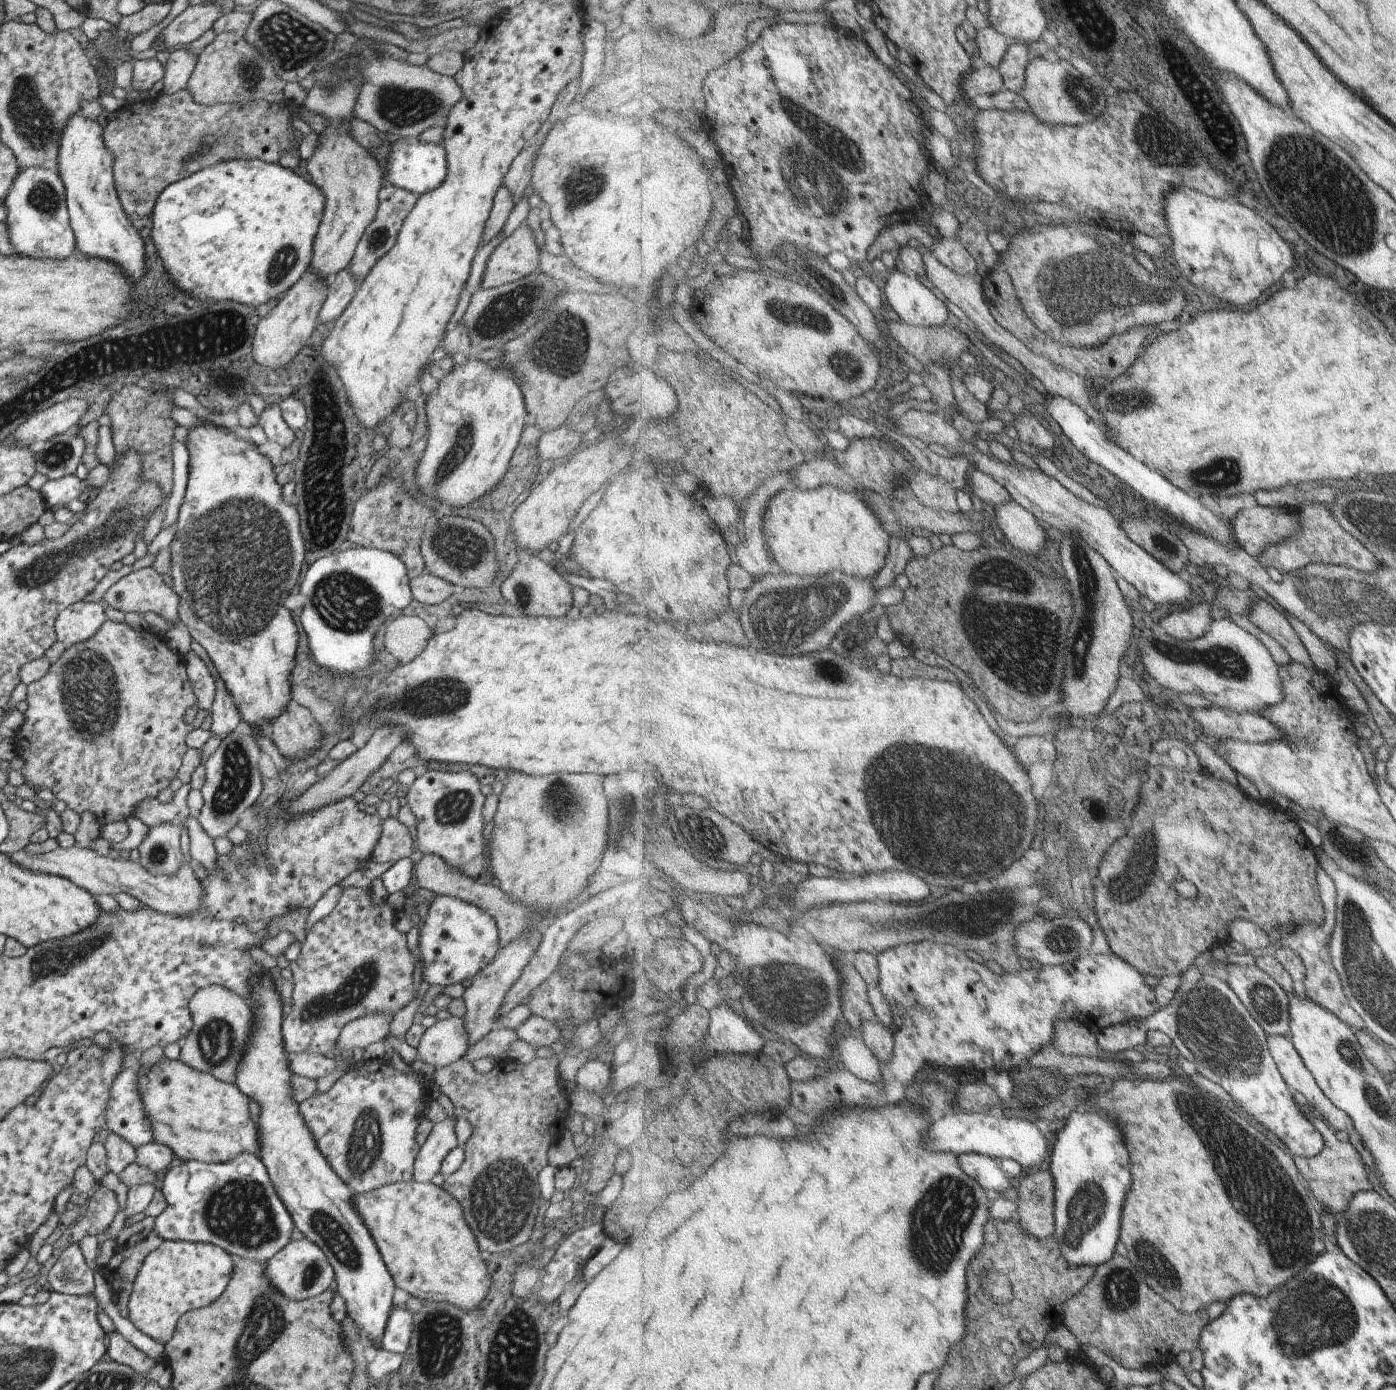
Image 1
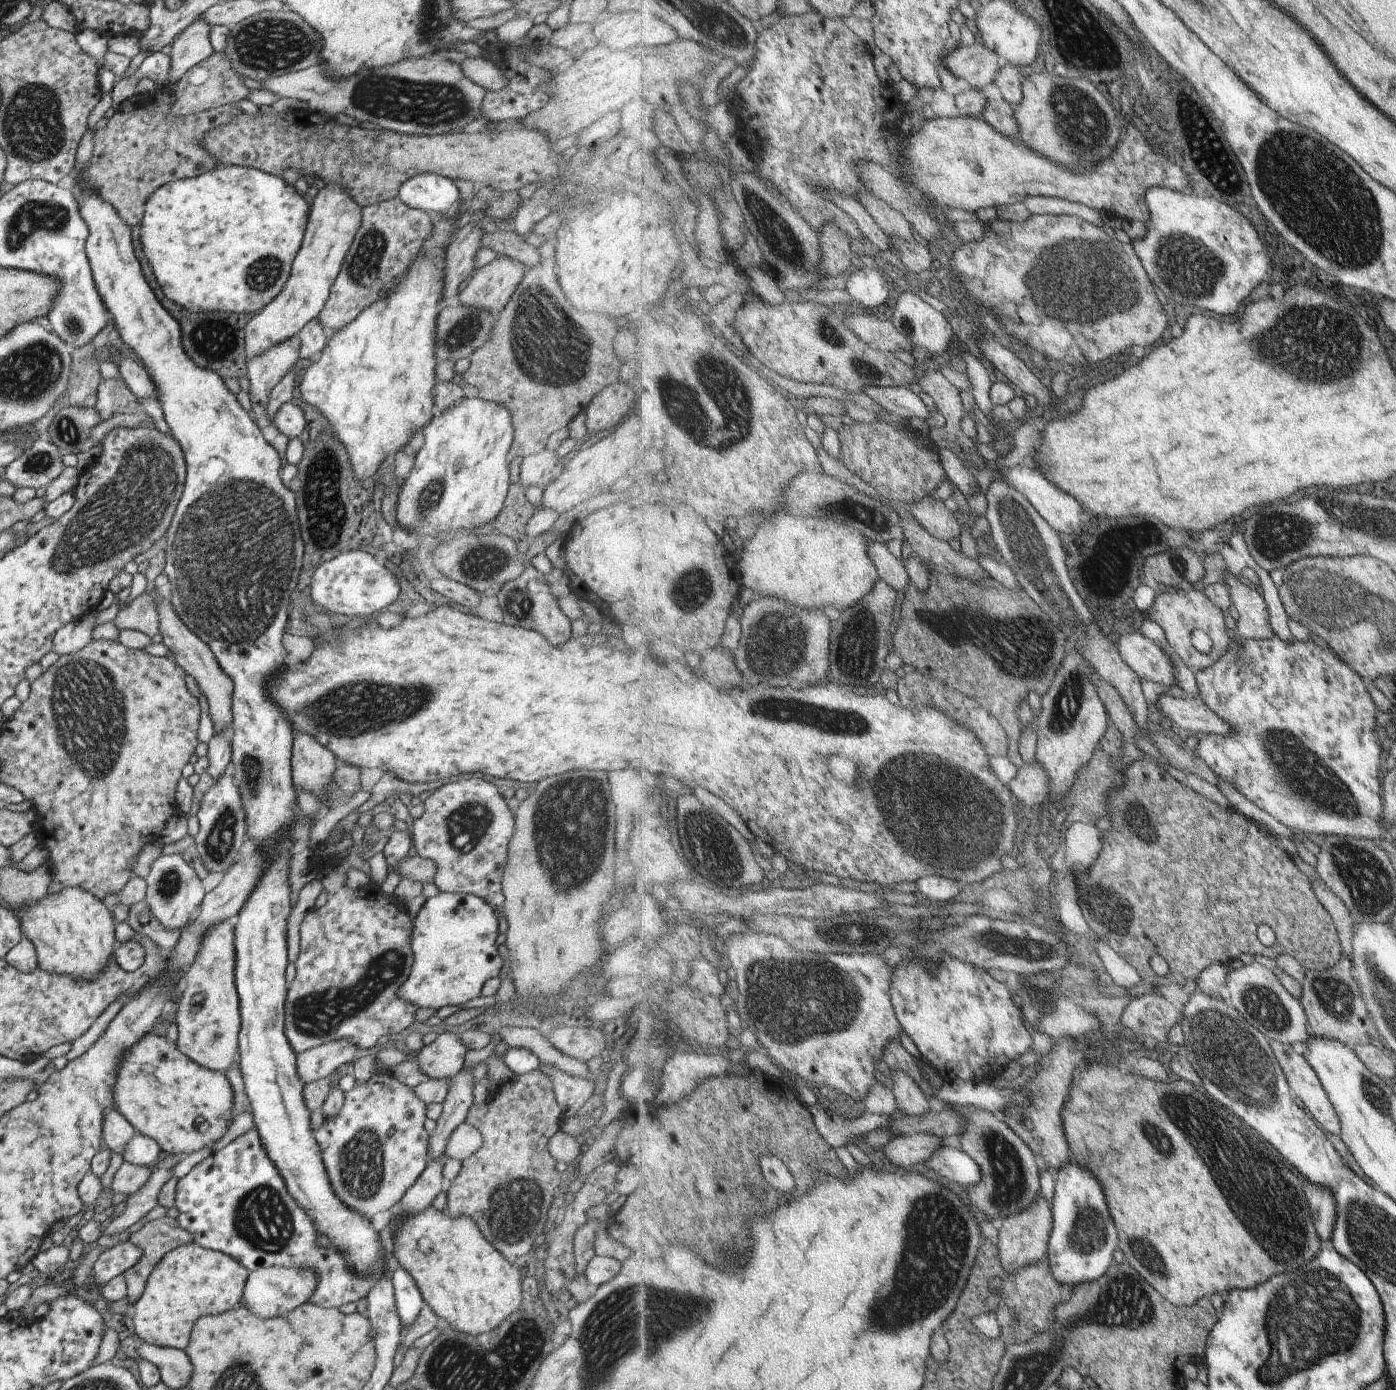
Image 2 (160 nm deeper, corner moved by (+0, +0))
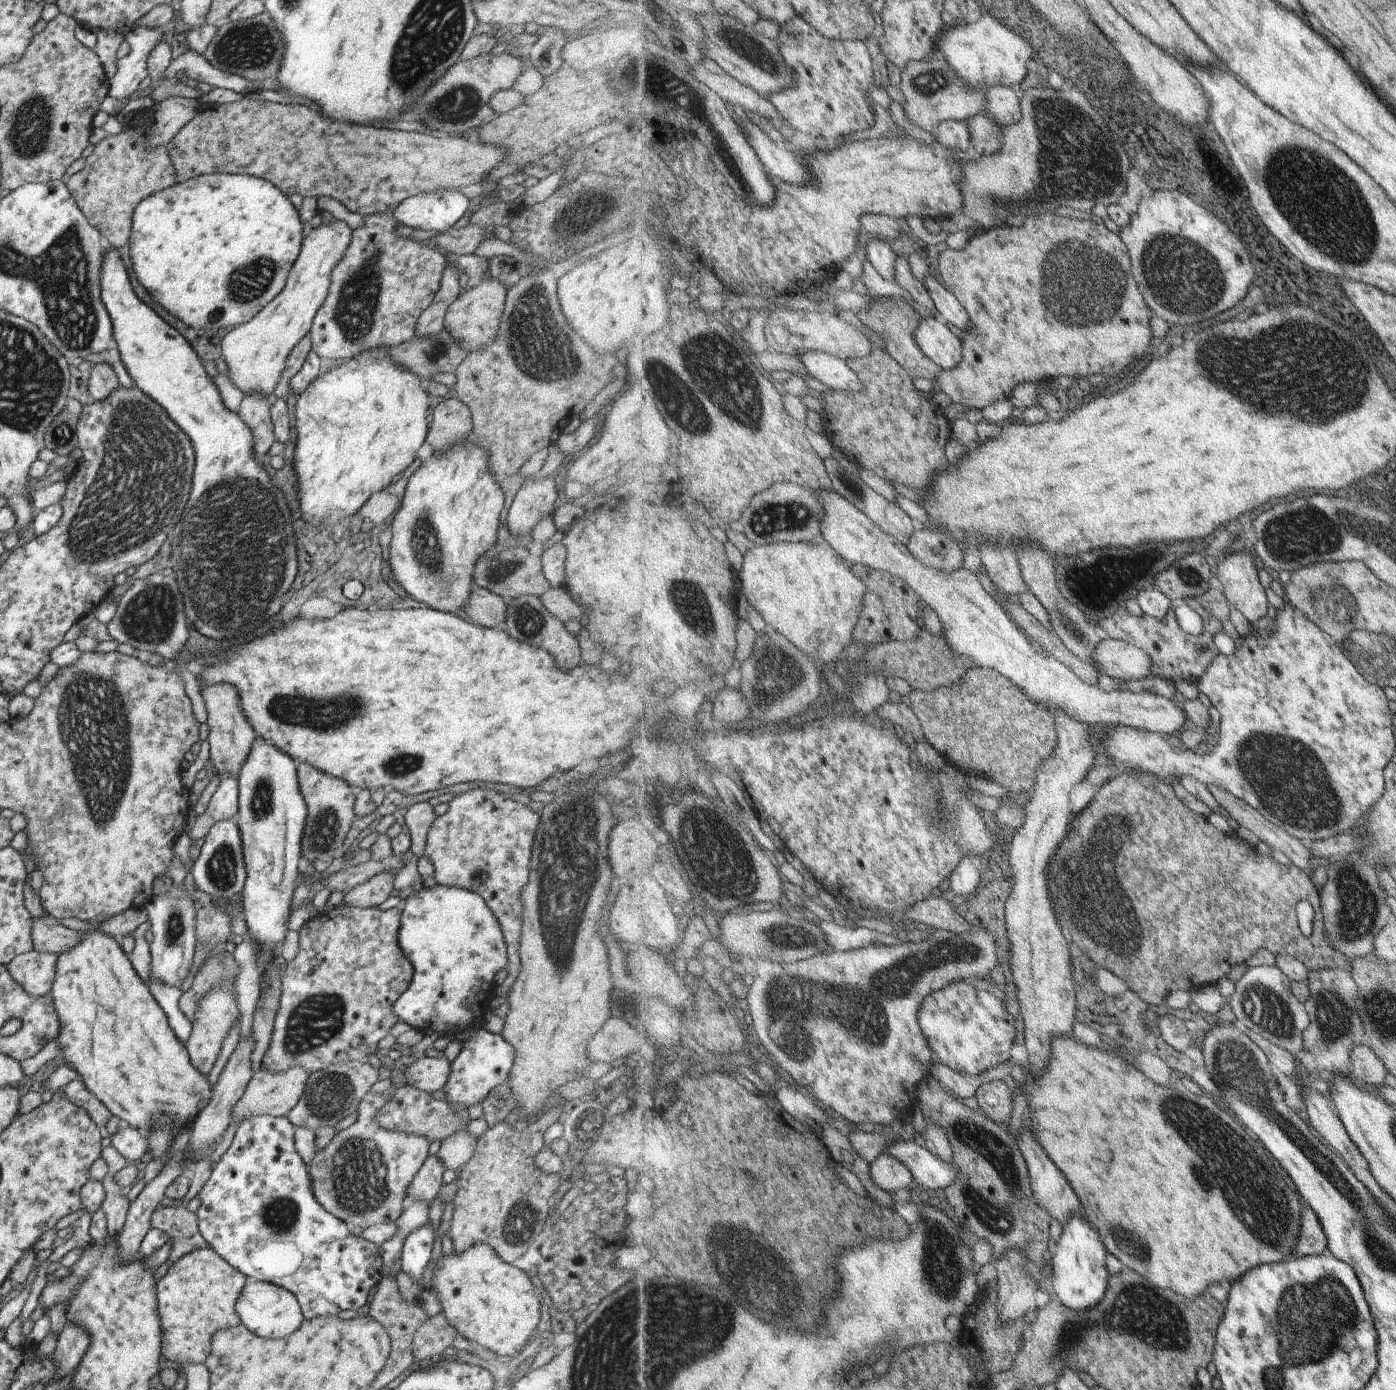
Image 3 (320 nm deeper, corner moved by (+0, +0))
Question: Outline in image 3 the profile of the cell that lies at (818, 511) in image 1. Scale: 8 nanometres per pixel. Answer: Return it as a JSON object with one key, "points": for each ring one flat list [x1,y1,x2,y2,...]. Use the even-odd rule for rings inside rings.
{"points":[[813,540,754,545,745,554,745,566,736,580,769,627,788,636,814,660,842,663,859,626,870,586,836,548,820,548]]}

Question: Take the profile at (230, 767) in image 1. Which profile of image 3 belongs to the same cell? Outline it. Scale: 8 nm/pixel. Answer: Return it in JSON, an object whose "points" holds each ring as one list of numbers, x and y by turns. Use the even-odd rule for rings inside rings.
{"points":[[220,820,216,822,200,849,200,856,194,864,194,885,202,892,208,892,214,899,228,899,238,896,244,889,247,878,245,861,243,858,241,835,238,824,234,820]]}

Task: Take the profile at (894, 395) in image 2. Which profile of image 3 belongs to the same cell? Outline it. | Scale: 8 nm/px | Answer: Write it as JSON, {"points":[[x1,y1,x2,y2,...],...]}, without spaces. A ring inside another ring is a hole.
{"points":[[810,350,802,356,810,375,834,390,862,392,864,380,851,368,851,363,832,354]]}

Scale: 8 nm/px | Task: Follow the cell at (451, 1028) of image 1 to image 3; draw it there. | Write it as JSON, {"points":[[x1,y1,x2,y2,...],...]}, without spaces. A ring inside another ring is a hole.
{"points":[[425,1056,421,1059,407,1061,407,1068,404,1070,404,1082,411,1088,416,1090,422,1090,423,1092,430,1093,436,1092,436,1090,444,1089,446,1082,448,1082,448,1076,450,1076,450,1070,452,1070,452,1059,449,1056,442,1056,441,1058,432,1058]]}

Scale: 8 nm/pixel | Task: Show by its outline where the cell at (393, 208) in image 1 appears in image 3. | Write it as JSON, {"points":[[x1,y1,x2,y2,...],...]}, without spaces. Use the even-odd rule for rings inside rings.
{"points":[[392,211,374,212,365,216,365,223,361,227,352,230,348,250,332,270,330,292,309,331,311,350,320,354,324,361,354,358,368,348,398,346,415,336,419,317,430,306,439,289,448,257,443,256,436,248,426,248,421,242,398,236,394,228,399,225,400,222,394,218]]}

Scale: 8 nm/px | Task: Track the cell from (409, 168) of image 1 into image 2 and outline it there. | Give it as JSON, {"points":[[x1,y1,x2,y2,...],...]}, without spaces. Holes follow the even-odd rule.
{"points":[[424,172,408,178,400,186,399,196,410,208,424,210,438,217,446,216,457,206,460,190,450,178,434,172]]}

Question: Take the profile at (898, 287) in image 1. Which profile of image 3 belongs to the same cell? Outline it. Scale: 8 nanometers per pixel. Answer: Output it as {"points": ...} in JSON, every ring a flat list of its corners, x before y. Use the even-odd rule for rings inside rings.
{"points":[[924,318,916,336,923,352,932,358,940,369,954,370,962,364,965,344,941,318]]}

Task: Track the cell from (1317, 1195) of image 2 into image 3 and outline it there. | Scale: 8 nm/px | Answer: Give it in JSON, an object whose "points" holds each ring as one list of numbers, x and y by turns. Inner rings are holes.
{"points":[[1304,1204,1302,1214,1302,1238,1296,1250,1296,1257,1320,1255,1327,1250,1327,1239,1320,1218,1310,1204]]}

